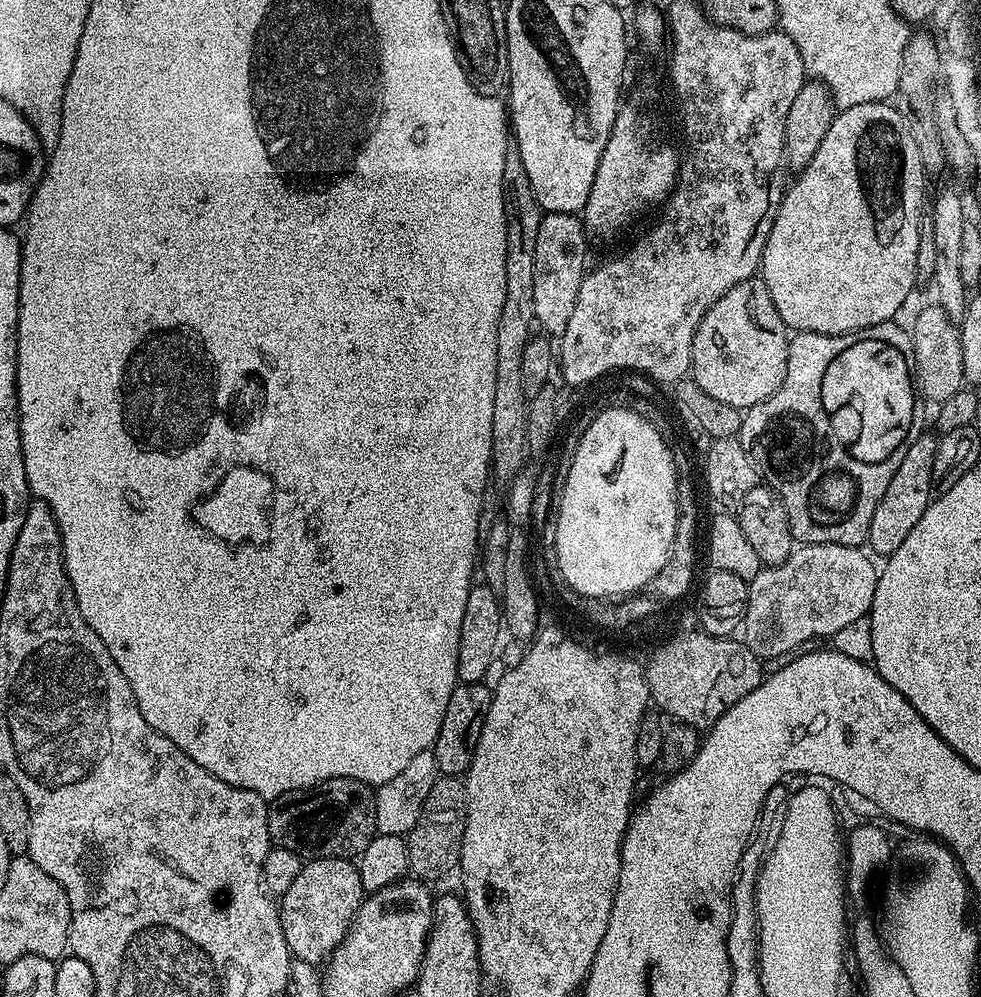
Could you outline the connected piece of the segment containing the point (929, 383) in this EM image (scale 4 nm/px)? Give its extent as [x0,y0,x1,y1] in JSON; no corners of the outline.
[910,302,965,406]

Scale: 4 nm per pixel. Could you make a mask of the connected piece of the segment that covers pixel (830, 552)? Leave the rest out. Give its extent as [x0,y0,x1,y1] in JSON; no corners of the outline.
[742,544,878,662]

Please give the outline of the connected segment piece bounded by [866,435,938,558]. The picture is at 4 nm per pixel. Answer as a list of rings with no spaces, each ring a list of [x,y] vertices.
[[[935,435],[918,436],[905,447],[902,462],[898,462],[898,470],[894,470],[894,478],[890,478],[890,486],[886,486],[886,494],[882,494],[882,502],[878,502],[878,510],[874,510],[874,518],[870,522],[866,544],[880,558],[892,556],[894,550],[906,542],[910,530],[914,530],[918,518],[922,518],[933,499],[932,471],[938,440]]]

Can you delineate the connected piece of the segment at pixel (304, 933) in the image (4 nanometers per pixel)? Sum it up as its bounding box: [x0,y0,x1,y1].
[278,856,365,966]

